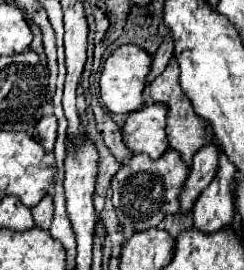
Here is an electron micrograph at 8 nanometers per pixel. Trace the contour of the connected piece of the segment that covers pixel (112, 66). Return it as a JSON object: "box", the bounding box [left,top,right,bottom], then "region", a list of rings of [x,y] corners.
{"box":[100,44,150,114],"region":[[[122,44],[106,58],[100,74],[100,98],[110,112],[128,114],[142,108],[142,90],[146,84],[144,78],[148,74],[148,66],[150,66],[148,52],[136,44]]]}

